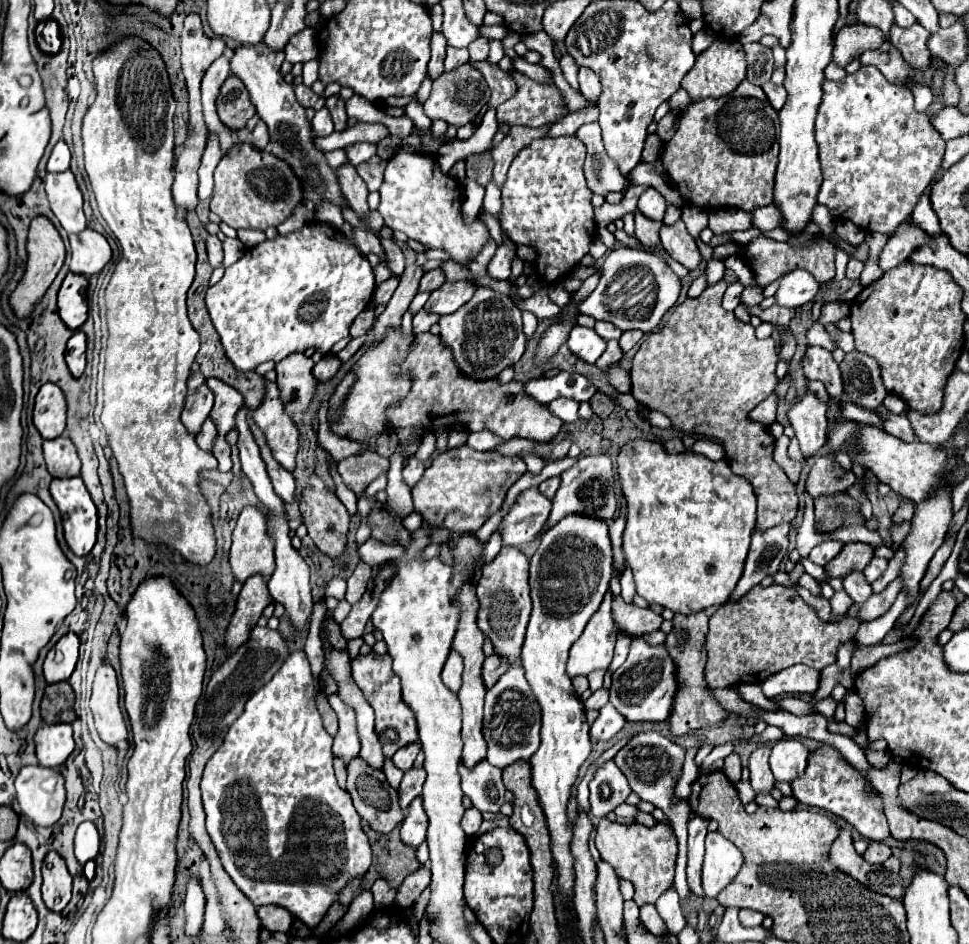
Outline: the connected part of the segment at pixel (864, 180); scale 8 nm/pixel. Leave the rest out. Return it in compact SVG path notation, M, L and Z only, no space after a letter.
M861 65L861 69L857 73L847 75L843 81L825 81L823 83L823 101L819 105L819 113L817 113L817 121L815 121L815 139L819 145L819 161L821 161L821 173L823 173L823 185L817 195L819 203L827 205L831 209L833 217L839 221L853 221L855 225L859 225L865 231L879 231L879 233L887 233L887 235L913 211L919 195L925 191L925 187L933 179L933 175L943 159L943 151L945 151L945 141L935 131L929 117L925 113L915 111L913 93L903 85L891 85L891 81L887 81L887 77L873 65Z

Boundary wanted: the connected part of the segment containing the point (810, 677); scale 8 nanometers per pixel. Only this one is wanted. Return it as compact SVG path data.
M793 665L783 669L761 683L761 689L767 699L777 695L793 695L793 693L815 693L819 685L819 671L807 665Z

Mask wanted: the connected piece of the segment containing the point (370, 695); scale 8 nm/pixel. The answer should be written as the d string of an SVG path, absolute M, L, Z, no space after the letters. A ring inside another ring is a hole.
M371 651L369 655L359 655L357 659L353 659L353 679L375 711L375 733L381 739L385 757L393 757L393 753L403 745L419 741L417 721L413 717L413 711L401 701L401 683L391 669L391 657L387 653L377 655L375 651Z

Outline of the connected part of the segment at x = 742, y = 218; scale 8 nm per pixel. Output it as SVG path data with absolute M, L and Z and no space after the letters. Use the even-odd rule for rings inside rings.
M715 209L709 213L709 229L715 235L723 235L729 231L745 231L751 229L751 213L737 211L737 209Z

